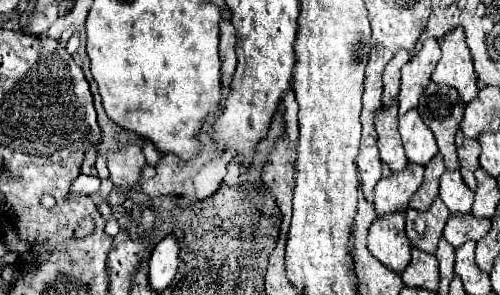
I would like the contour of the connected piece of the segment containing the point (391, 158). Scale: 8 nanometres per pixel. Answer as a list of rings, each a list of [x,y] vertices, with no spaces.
[[[394,101],[390,107],[382,107],[376,117],[376,133],[378,133],[378,149],[380,149],[380,159],[392,169],[392,171],[402,171],[408,163],[404,155],[404,147],[400,141],[398,133],[398,103]]]

